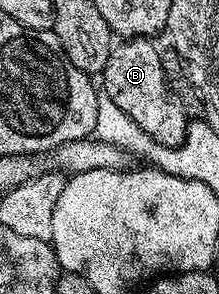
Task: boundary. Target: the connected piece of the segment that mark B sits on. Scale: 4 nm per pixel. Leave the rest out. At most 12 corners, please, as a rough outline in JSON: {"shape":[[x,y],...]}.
{"shape":[[147,38],[116,43],[102,91],[166,148],[189,116]]}

